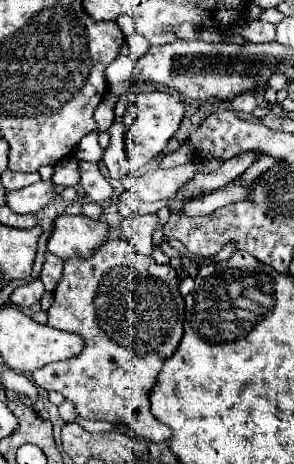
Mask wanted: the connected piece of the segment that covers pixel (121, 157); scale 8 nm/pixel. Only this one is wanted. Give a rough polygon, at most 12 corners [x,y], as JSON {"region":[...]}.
{"region":[[124,124],[110,126],[104,164],[110,178],[130,174],[124,148]]}

